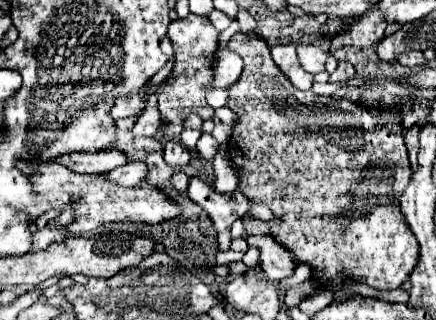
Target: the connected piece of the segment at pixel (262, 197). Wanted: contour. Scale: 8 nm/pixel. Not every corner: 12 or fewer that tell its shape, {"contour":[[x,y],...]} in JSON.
{"contour":[[262,35],[226,103],[246,213],[318,287],[398,289],[402,109],[294,89]]}

